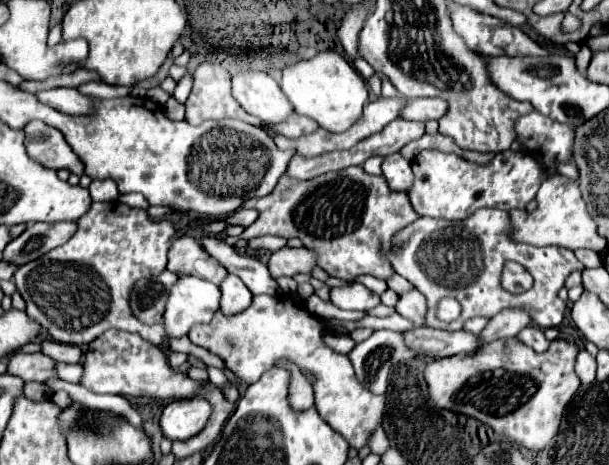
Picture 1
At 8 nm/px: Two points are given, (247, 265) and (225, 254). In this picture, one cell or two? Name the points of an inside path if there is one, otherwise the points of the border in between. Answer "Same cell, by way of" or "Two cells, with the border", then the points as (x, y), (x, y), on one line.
Same cell, by way of (235, 262)

